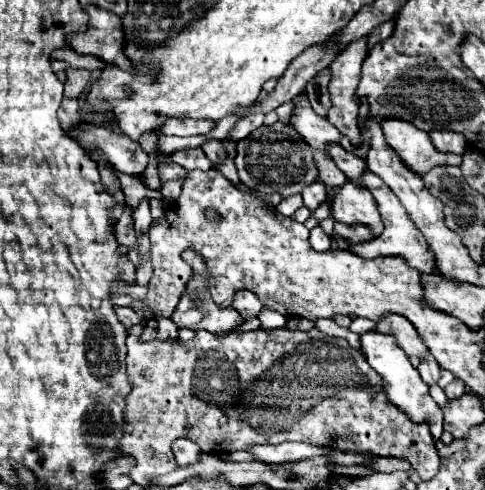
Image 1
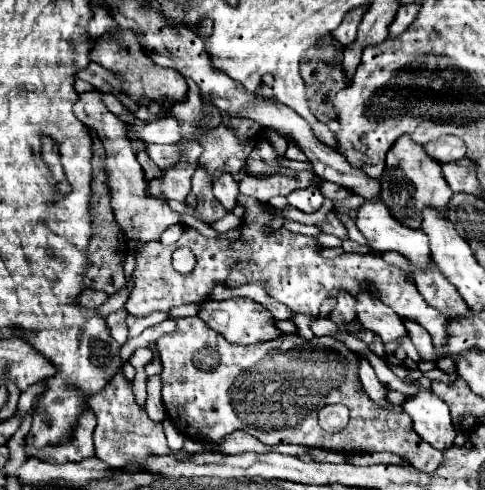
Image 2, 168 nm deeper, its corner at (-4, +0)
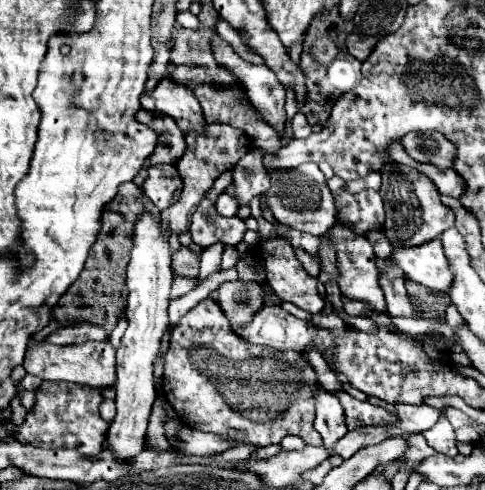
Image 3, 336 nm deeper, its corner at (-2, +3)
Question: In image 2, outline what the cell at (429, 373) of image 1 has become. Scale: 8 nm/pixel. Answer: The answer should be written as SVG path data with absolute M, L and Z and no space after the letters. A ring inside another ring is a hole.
M404 319L404 325L406 325L406 331L408 331L412 343L416 345L420 357L426 361L434 361L436 359L434 357L434 345L432 345L432 339L426 333L426 329L422 325L414 325L410 319Z

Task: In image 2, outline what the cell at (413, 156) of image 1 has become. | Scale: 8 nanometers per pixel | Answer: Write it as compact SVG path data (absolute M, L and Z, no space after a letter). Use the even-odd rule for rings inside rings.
M400 137L400 141L396 141L396 145L388 151L386 169L380 175L380 185L382 185L384 205L388 207L392 217L396 217L396 221L400 221L402 225L406 225L410 229L420 229L422 209L426 209L426 207L434 207L440 213L440 217L446 219L446 209L448 209L448 201L452 197L452 191L448 189L448 185L440 173L440 165L436 161L432 161L424 153L424 147L416 145L410 137Z

